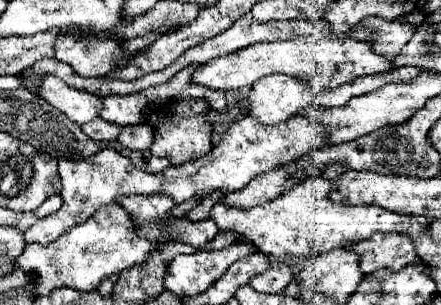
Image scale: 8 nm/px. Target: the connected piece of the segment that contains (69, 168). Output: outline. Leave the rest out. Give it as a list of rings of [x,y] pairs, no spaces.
[[[246,116],[234,122],[222,134],[222,140],[206,156],[190,160],[180,166],[170,166],[166,168],[166,172],[160,172],[160,174],[142,172],[140,168],[130,164],[126,156],[114,152],[112,148],[104,148],[102,152],[86,160],[60,160],[58,170],[62,178],[64,204],[56,214],[46,216],[44,220],[28,228],[24,234],[24,240],[46,246],[54,238],[58,238],[62,232],[66,232],[66,228],[72,228],[72,224],[86,220],[86,216],[92,216],[98,208],[106,204],[116,204],[118,196],[130,196],[130,194],[166,194],[174,198],[174,204],[182,204],[196,196],[198,204],[192,208],[186,220],[190,222],[208,220],[210,208],[226,192],[236,192],[244,188],[256,174],[270,172],[310,150],[322,148],[324,144],[330,144],[328,132],[324,130],[320,122],[312,122],[306,116],[294,116],[276,126],[268,126],[254,120],[252,116]]]

